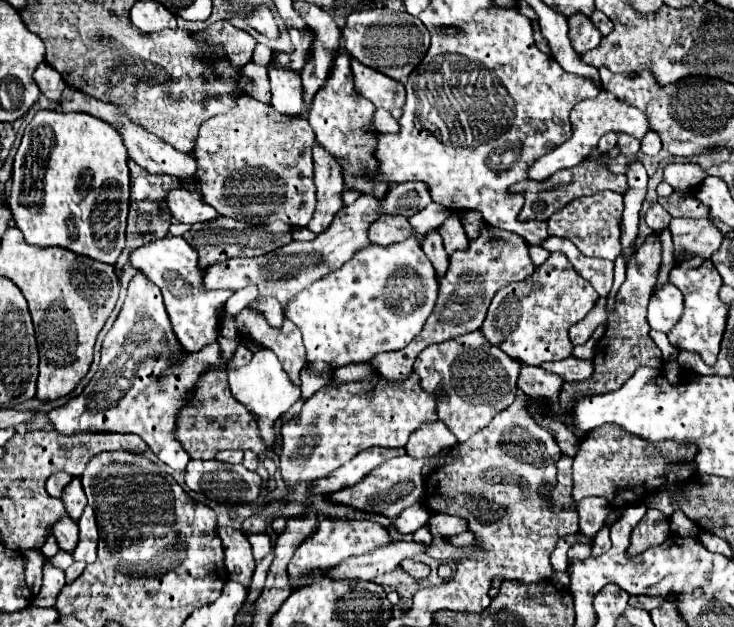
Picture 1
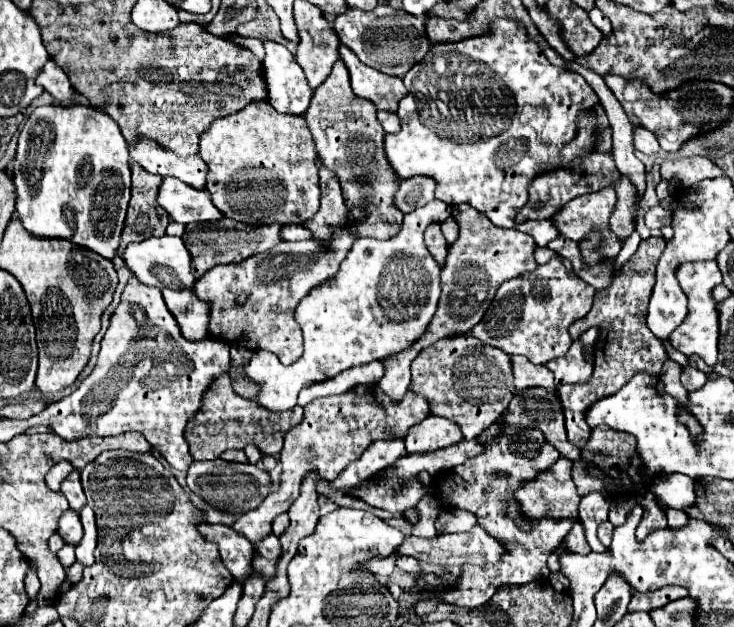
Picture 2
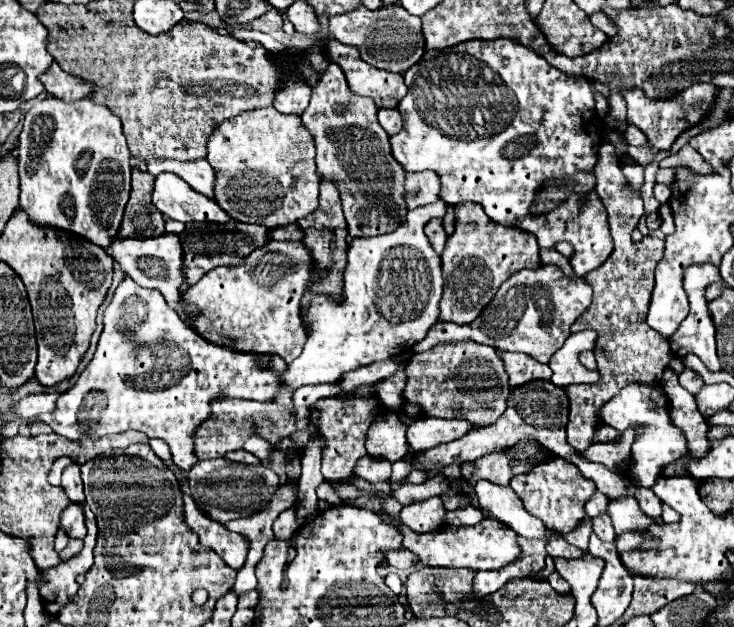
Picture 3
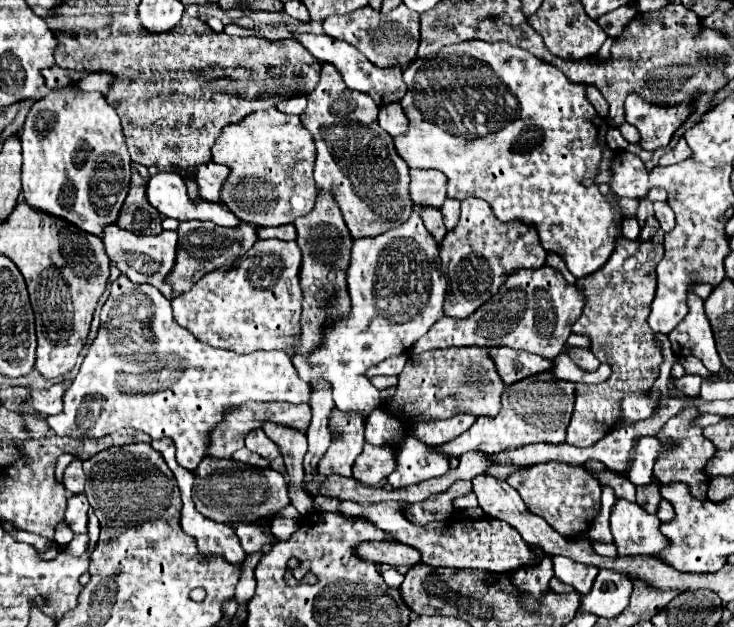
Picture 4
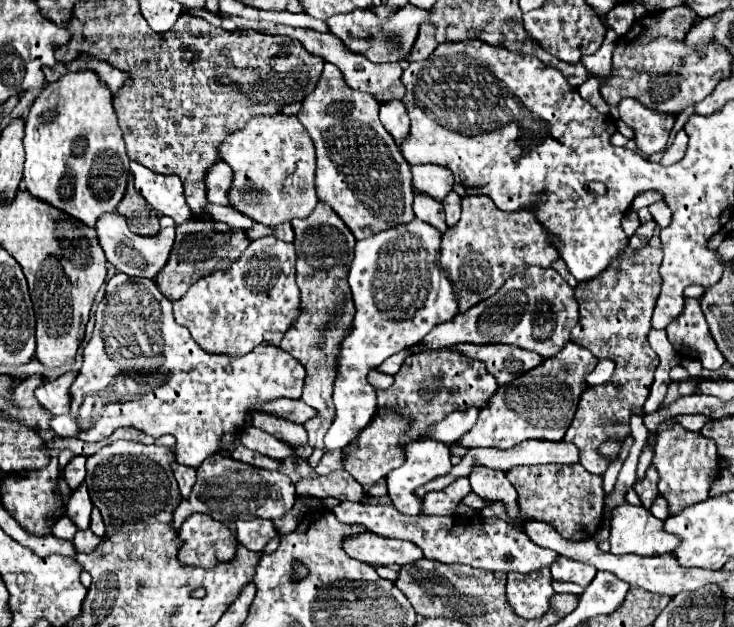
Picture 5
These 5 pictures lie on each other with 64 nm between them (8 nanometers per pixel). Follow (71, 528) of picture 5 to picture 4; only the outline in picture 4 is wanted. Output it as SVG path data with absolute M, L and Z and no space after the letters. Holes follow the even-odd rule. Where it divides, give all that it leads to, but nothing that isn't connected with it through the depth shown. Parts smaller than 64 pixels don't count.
M60 522L60 524L56 526L56 536L54 536L56 544L58 544L58 546L66 546L72 538L74 538L74 534L72 534L70 526L68 526L66 522Z

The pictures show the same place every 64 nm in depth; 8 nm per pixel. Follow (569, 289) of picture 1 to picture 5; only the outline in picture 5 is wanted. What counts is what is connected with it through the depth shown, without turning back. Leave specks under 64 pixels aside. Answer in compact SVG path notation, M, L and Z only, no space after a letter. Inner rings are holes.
M528 268L524 276L514 276L488 300L468 308L456 320L440 324L420 340L412 350L440 350L458 342L472 344L516 344L524 350L536 352L544 358L556 356L570 340L570 332L578 322L578 304L574 290L564 284L562 276L554 268Z

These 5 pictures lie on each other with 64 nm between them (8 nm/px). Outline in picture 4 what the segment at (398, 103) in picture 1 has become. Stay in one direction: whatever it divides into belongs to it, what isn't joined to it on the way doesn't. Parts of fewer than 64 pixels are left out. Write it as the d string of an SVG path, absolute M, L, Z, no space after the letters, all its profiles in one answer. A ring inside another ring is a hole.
M292 32L292 36L302 42L302 46L322 64L330 62L338 68L338 72L342 74L344 82L348 84L350 90L358 90L364 94L370 94L374 98L374 102L378 102L378 106L390 104L390 102L400 102L406 94L406 84L402 82L402 68L394 66L394 68L378 68L374 66L370 60L364 60L364 56L360 56L360 52L356 52L356 48L352 48L350 44L344 44L342 40L336 40L332 36L318 36L312 32Z

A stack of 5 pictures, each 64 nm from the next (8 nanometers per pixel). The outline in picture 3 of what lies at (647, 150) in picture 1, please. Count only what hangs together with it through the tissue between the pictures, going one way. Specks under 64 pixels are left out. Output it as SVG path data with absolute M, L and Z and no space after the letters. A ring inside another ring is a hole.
M634 125L628 126L625 137L628 145L649 147L646 135Z

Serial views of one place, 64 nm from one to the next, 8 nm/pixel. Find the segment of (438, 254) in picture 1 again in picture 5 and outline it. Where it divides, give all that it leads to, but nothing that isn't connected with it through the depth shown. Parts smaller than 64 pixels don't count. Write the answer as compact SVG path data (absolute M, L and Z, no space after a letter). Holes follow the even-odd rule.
M414 192L414 214L420 220L440 228L440 232L444 232L448 228L446 222L444 222L442 202L432 198L432 196L428 196L428 194L424 194L424 192Z

